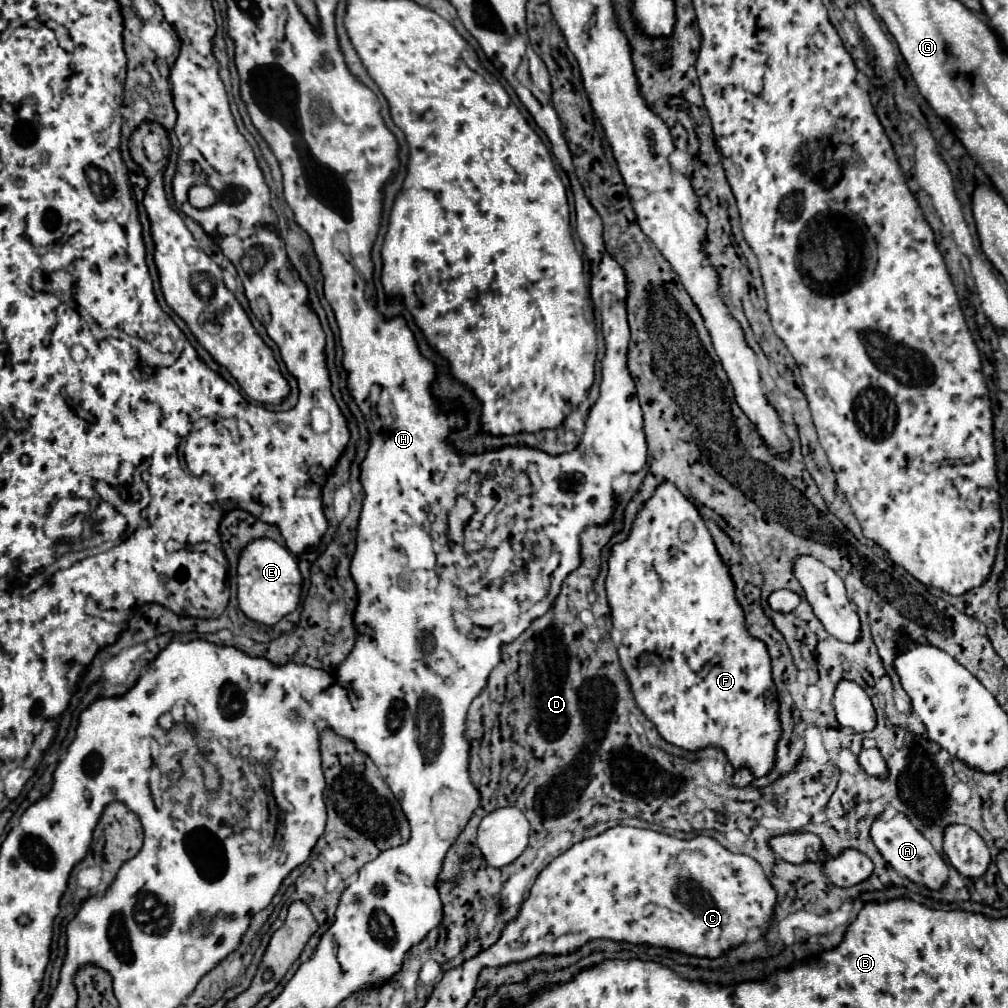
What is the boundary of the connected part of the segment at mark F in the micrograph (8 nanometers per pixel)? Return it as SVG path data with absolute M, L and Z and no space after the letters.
M664 480L656 486L650 500L636 512L628 538L610 548L606 594L612 626L624 634L618 646L622 672L630 682L638 708L656 726L660 736L688 752L716 746L724 750L734 770L748 768L754 778L768 776L774 768L776 748L782 738L770 654L764 642L746 630L734 580L702 516L672 482Z

